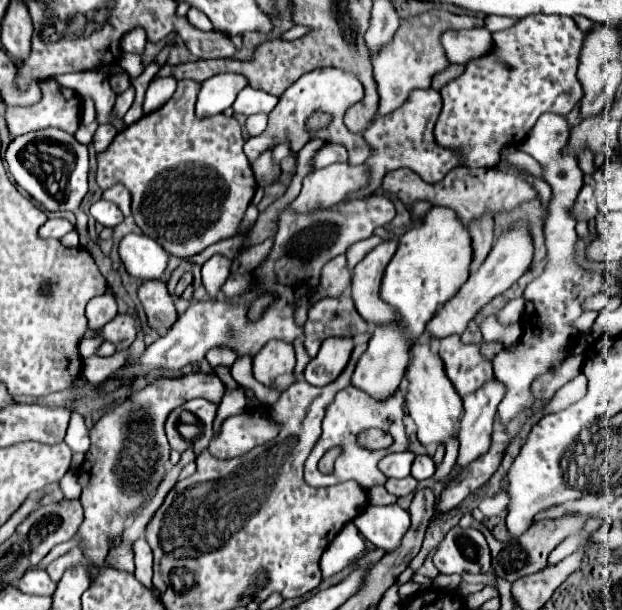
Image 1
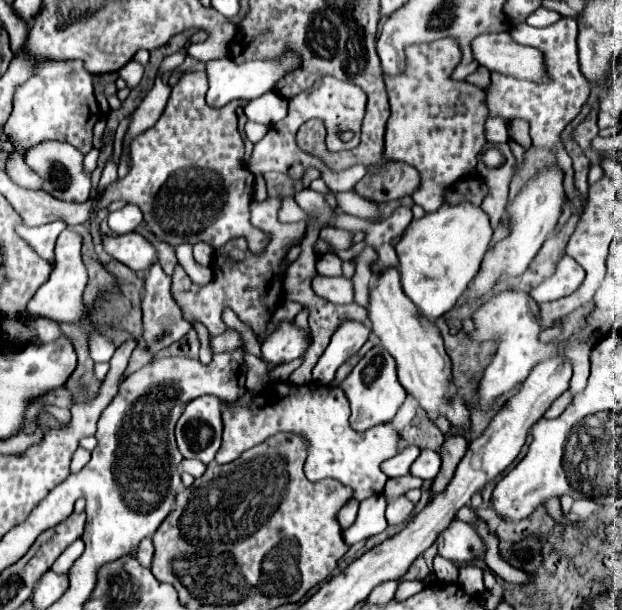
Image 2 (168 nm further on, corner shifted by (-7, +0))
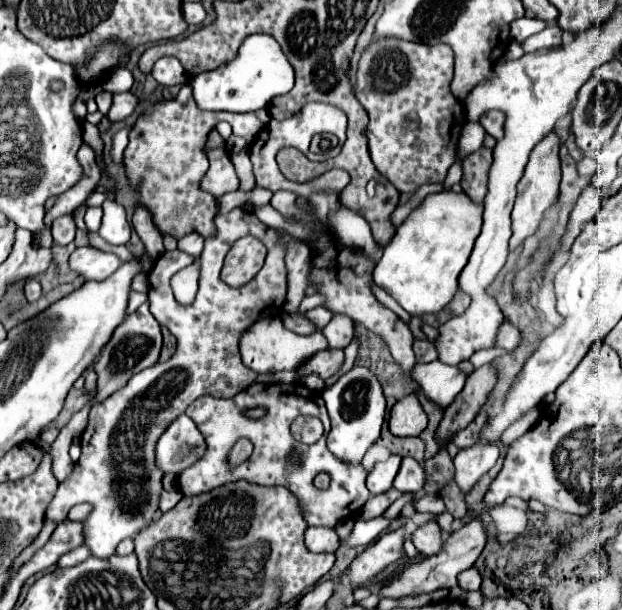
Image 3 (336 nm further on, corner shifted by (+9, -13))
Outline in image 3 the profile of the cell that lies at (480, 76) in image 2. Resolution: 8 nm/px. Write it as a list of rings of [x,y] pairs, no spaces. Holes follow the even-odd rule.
[[[488,111],[480,117],[480,125],[486,129],[486,133],[490,133],[494,139],[504,137],[504,113],[500,111]]]

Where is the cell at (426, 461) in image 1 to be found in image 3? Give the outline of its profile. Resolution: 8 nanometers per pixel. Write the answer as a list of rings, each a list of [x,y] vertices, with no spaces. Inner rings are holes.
[[[404,457],[402,465],[400,465],[400,471],[394,479],[394,487],[402,493],[408,493],[408,491],[420,491],[422,485],[424,485],[422,465],[412,457]]]

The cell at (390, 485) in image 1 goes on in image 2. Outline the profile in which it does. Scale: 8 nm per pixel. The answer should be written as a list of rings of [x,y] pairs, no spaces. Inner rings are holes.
[[[408,474],[408,476],[400,476],[400,478],[390,478],[390,480],[386,482],[384,494],[386,494],[388,498],[398,498],[398,496],[404,496],[408,490],[420,488],[420,486],[422,486],[422,480]]]

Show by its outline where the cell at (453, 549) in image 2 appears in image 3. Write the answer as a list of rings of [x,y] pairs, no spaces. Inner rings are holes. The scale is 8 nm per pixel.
[[[428,521],[420,525],[412,533],[412,543],[422,555],[432,555],[442,549],[442,537],[440,537],[440,527],[436,521]]]

